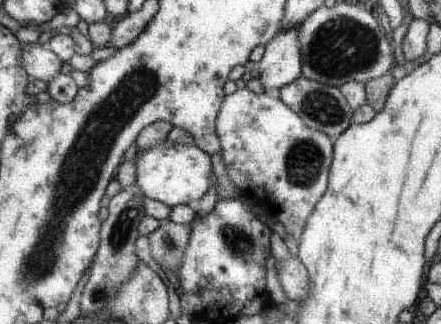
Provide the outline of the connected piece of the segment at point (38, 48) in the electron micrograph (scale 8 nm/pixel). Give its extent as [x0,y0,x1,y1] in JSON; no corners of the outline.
[21,42,67,83]

